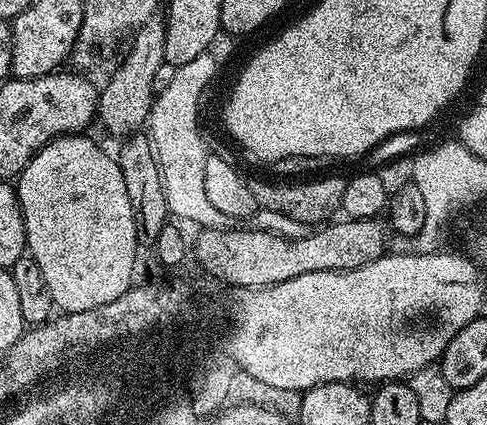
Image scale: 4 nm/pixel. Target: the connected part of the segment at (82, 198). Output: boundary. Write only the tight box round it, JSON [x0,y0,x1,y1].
[16,133,140,313]

